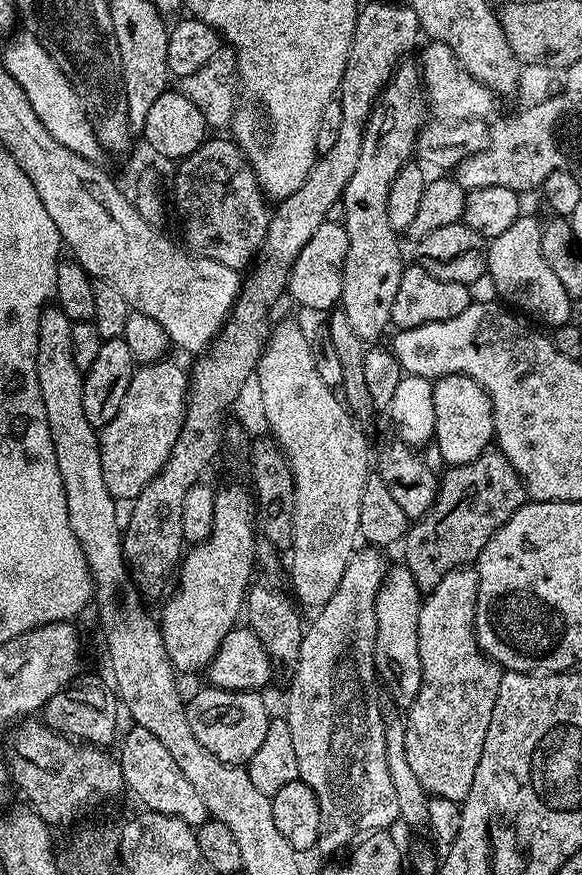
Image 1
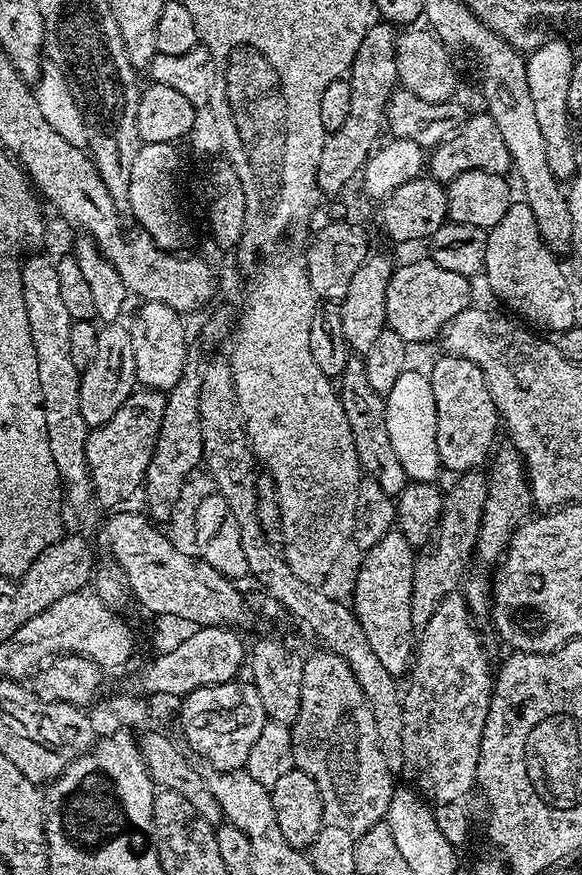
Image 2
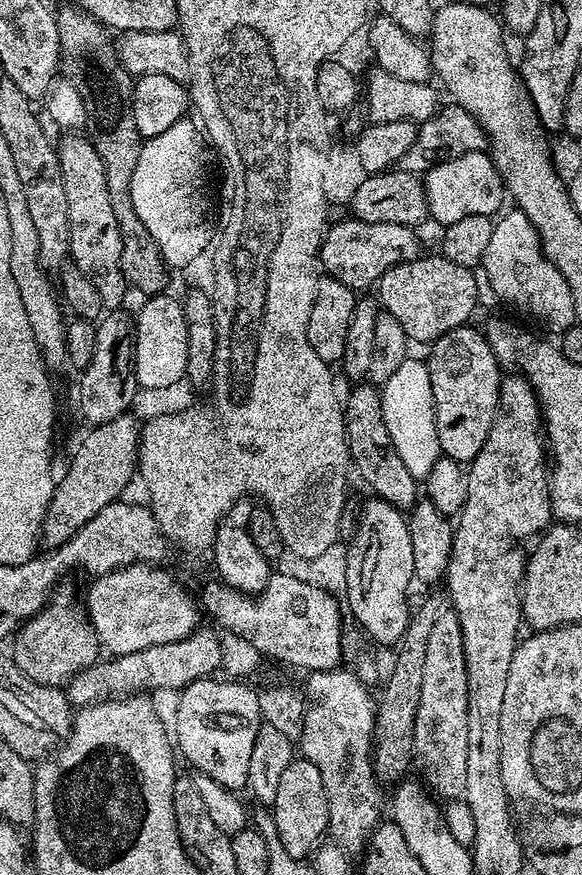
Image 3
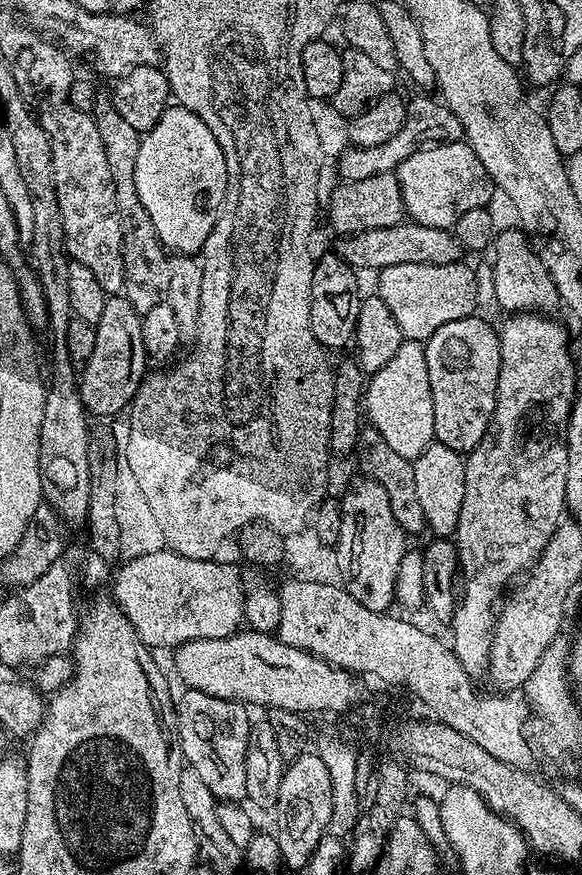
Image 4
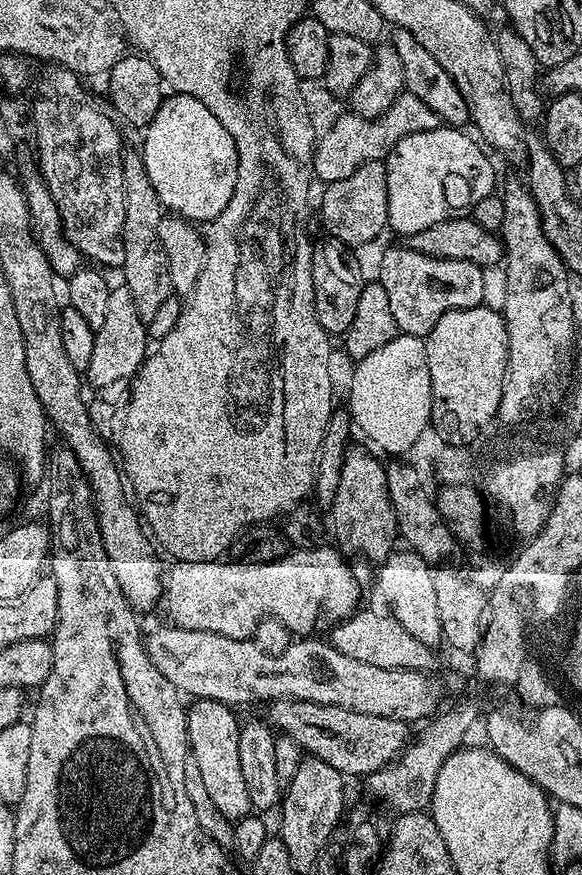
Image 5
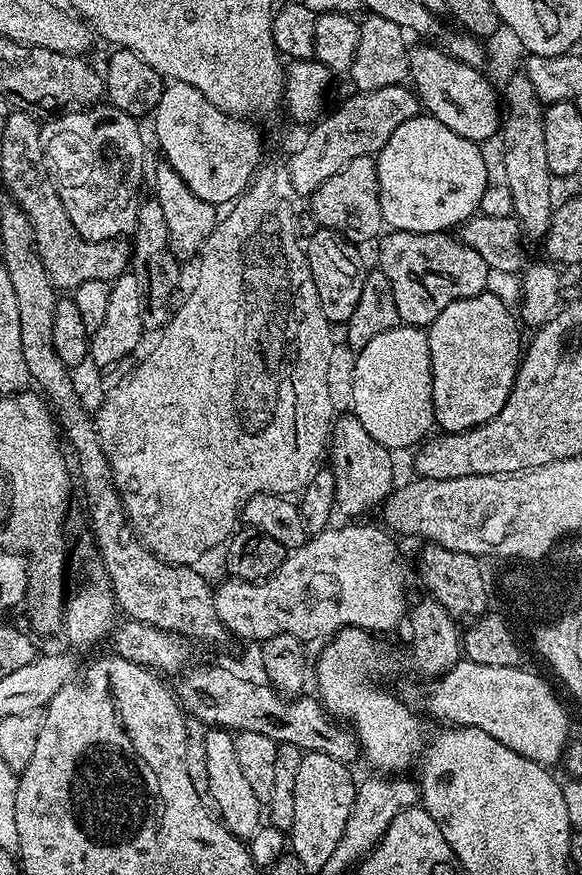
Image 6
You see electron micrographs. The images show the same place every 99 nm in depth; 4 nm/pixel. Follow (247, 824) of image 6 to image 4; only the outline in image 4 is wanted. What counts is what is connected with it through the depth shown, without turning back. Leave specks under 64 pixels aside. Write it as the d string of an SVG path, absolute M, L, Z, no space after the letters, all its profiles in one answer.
M193 688L181 691L178 699L175 701L174 707L176 710L176 733L180 735L180 749L184 751L184 759L192 769L202 778L202 782L206 782L206 786L210 789L210 794L216 796L220 802L244 802L248 798L248 735L252 729L250 719L248 720L249 709L245 705L237 704L235 700L223 700L222 698L214 698L210 694L202 694Z

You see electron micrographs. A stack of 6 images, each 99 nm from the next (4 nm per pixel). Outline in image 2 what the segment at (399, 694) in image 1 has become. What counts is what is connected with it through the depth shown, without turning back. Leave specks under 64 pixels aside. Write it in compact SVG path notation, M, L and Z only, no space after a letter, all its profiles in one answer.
M399 530L385 532L380 537L380 541L372 548L363 553L364 561L360 564L360 569L356 572L356 589L352 592L350 607L356 613L358 622L366 634L374 654L378 654L378 659L382 661L382 666L391 676L403 677L404 671L409 671L414 660L414 629L410 622L410 594L412 593L412 583L414 582L414 566L416 565L417 553L406 542L406 538Z

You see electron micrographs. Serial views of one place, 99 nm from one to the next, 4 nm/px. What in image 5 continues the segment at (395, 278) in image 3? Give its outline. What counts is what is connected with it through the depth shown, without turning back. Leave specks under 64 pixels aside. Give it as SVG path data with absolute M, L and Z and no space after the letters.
M401 246L388 248L381 254L378 282L386 290L397 329L406 336L424 338L442 314L455 308L478 308L483 305L483 273L480 265L469 260L434 258Z

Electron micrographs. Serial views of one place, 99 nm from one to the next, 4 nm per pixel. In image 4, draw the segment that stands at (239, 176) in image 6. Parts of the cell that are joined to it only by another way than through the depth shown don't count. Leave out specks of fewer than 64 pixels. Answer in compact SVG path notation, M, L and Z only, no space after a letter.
M172 104L149 132L140 137L138 162L132 168L138 198L154 222L154 230L169 253L196 256L203 253L206 238L214 230L224 195L228 192L228 171L222 146L210 134L210 126L193 111Z

